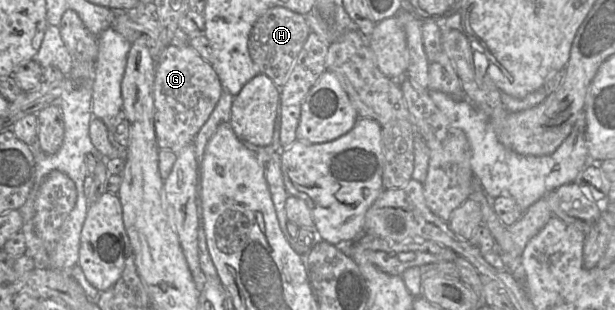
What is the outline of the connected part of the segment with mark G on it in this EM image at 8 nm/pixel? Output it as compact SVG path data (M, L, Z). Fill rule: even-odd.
M170 44L156 58L154 129L159 149L178 153L194 139L213 112L223 92L213 66L189 44Z

